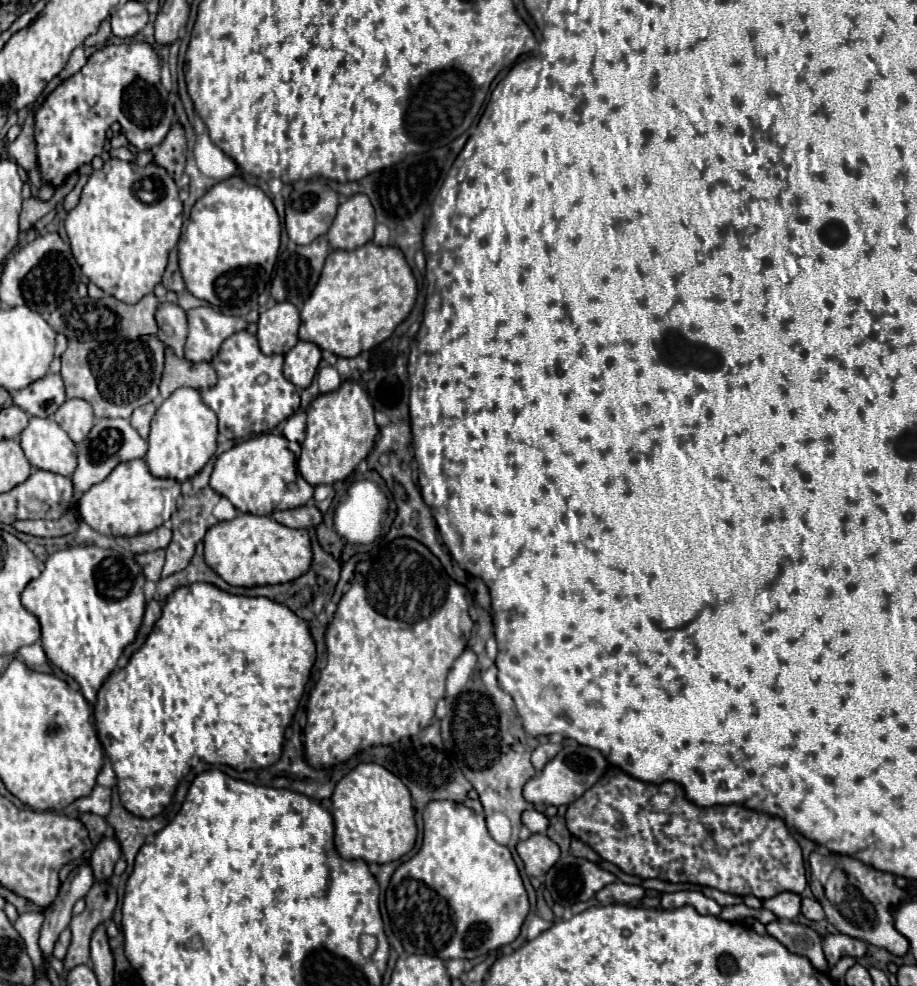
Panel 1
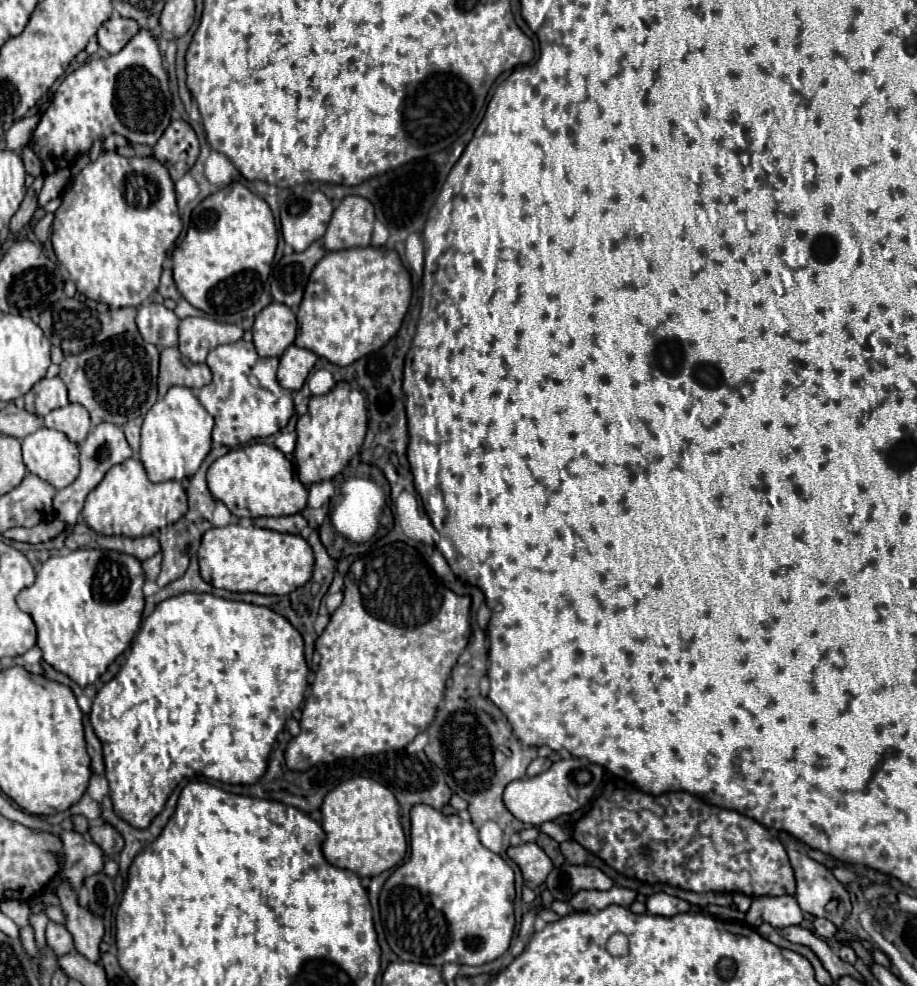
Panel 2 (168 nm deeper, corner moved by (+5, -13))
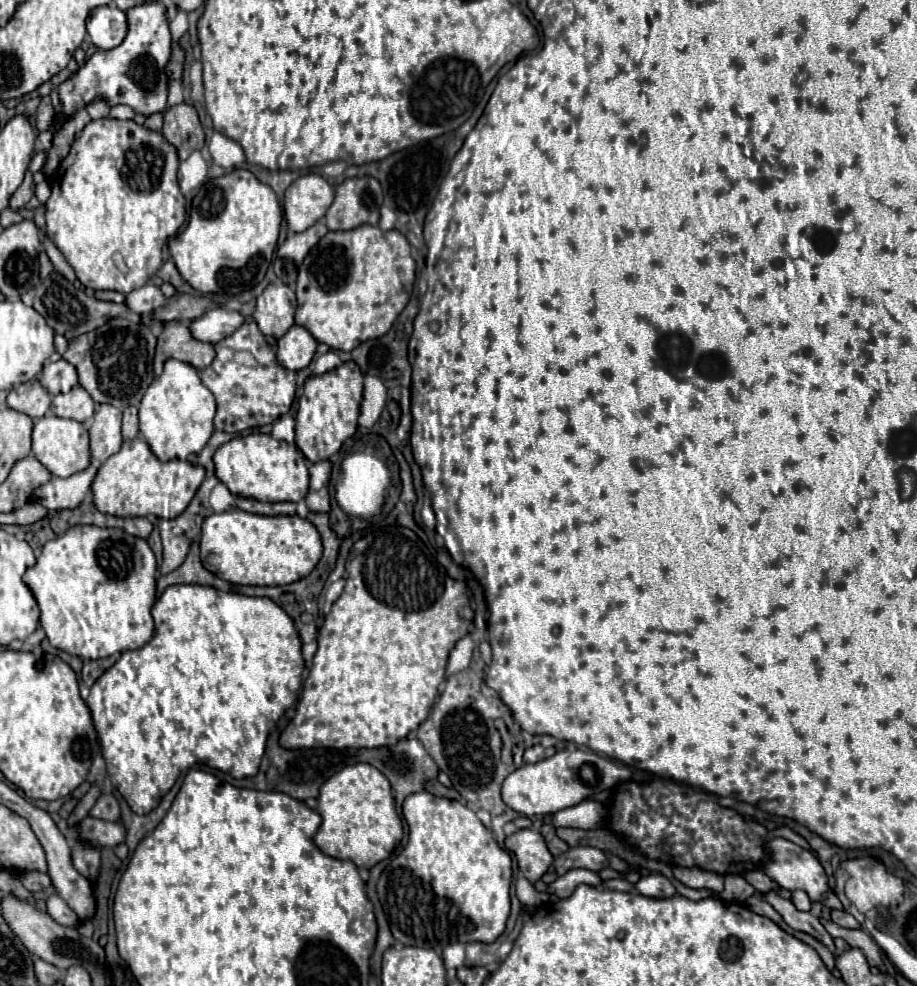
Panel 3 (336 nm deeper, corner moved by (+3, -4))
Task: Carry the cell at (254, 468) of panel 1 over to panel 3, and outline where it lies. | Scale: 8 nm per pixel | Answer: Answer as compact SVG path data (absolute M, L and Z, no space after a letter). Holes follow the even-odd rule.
M247 434L223 444L215 456L217 478L235 496L255 498L261 502L299 502L309 492L309 470L305 456L291 448L285 440L275 440L269 434Z

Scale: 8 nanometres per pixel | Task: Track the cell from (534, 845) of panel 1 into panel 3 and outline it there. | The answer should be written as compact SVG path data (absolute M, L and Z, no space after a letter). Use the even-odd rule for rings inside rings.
M525 828L507 836L505 848L515 854L519 870L529 882L539 880L553 864L553 856L547 850L543 836L533 828Z

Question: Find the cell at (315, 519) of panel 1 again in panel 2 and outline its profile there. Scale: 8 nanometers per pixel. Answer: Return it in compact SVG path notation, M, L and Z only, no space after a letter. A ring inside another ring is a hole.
M289 515L289 517L259 517L251 521L257 527L279 531L279 533L289 533L289 535L299 535L303 527L307 527L307 519L303 515Z

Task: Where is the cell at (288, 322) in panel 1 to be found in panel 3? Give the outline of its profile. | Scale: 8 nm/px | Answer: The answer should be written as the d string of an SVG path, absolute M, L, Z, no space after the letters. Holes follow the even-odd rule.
M271 282L257 298L253 318L265 336L281 338L295 324L293 322L295 310L297 310L295 290L283 282Z

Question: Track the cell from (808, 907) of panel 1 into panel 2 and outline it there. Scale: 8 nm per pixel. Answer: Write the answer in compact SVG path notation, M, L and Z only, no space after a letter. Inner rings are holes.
M813 919L813 933L823 939L829 939L837 933L837 927L829 919Z

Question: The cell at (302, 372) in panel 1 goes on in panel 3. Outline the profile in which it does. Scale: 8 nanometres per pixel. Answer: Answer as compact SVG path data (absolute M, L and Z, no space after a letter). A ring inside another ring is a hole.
M293 324L289 332L277 340L277 360L293 372L305 368L313 360L315 350L317 340L299 324Z

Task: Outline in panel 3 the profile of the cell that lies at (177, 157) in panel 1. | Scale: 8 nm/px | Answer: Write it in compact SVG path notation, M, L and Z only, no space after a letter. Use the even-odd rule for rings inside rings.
M187 102L171 106L167 110L161 132L177 148L181 162L187 160L191 152L201 150L205 144L205 134L203 134L197 110Z

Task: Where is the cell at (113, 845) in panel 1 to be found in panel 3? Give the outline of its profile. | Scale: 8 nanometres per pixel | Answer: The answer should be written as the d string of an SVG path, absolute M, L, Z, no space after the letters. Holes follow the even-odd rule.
M103 792L95 806L91 808L89 816L93 818L101 818L101 820L119 820L119 802L111 792Z

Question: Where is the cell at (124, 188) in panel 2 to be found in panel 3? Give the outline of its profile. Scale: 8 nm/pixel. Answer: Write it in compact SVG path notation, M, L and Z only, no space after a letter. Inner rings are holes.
M99 118L99 120L91 120L81 132L75 134L75 140L71 144L69 154L61 160L57 172L49 178L51 198L45 202L45 218L47 218L47 234L49 234L49 238L61 250L61 254L65 256L69 266L75 270L75 274L77 274L77 278L79 278L79 282L83 286L93 288L93 290L117 290L117 292L129 294L133 288L141 288L143 284L147 284L147 280L151 276L157 274L157 270L163 264L163 244L179 232L181 224L186 219L185 196L181 194L179 184L177 184L177 166L179 166L179 158L177 158L177 150L173 148L173 144L169 144L163 134L153 132L153 130L149 130L145 126L139 126L135 120Z

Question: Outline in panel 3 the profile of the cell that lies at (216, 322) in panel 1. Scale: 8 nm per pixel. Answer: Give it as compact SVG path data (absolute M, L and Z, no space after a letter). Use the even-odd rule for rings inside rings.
M213 308L205 316L191 322L189 328L193 328L193 336L197 336L197 340L217 344L219 340L231 336L241 324L243 324L243 316L239 312Z

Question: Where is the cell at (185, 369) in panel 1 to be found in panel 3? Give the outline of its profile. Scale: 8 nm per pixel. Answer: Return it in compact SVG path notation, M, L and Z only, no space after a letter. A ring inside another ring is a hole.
M169 322L165 324L163 332L157 336L157 352L153 360L155 376L161 374L161 368L169 356L177 360L185 360L193 364L197 370L203 370L213 362L215 350L213 350L213 344L195 340L191 336L189 326L181 322Z

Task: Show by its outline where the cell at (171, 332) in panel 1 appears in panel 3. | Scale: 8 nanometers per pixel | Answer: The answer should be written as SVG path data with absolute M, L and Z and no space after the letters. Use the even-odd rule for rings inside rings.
M145 284L145 286L129 292L125 296L125 304L129 310L137 312L139 316L145 316L145 314L153 312L155 308L159 308L161 304L165 304L165 296L157 286Z

